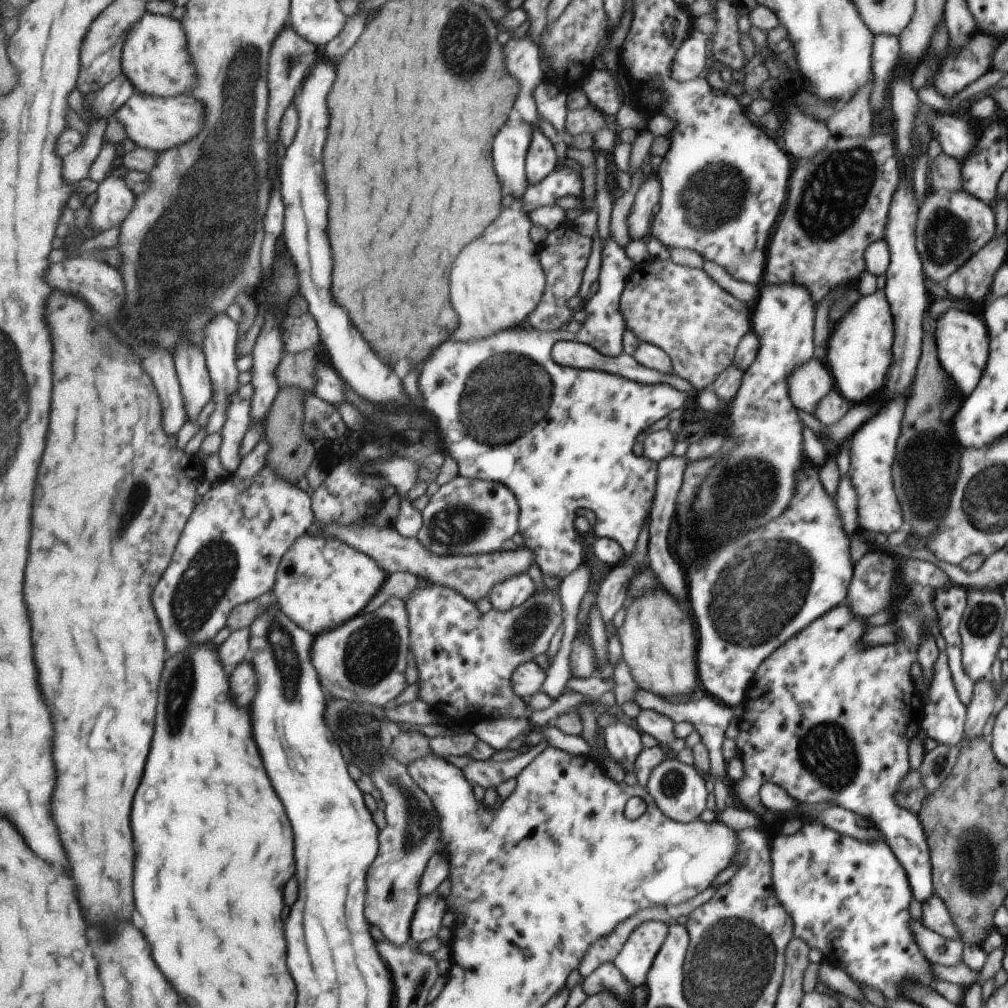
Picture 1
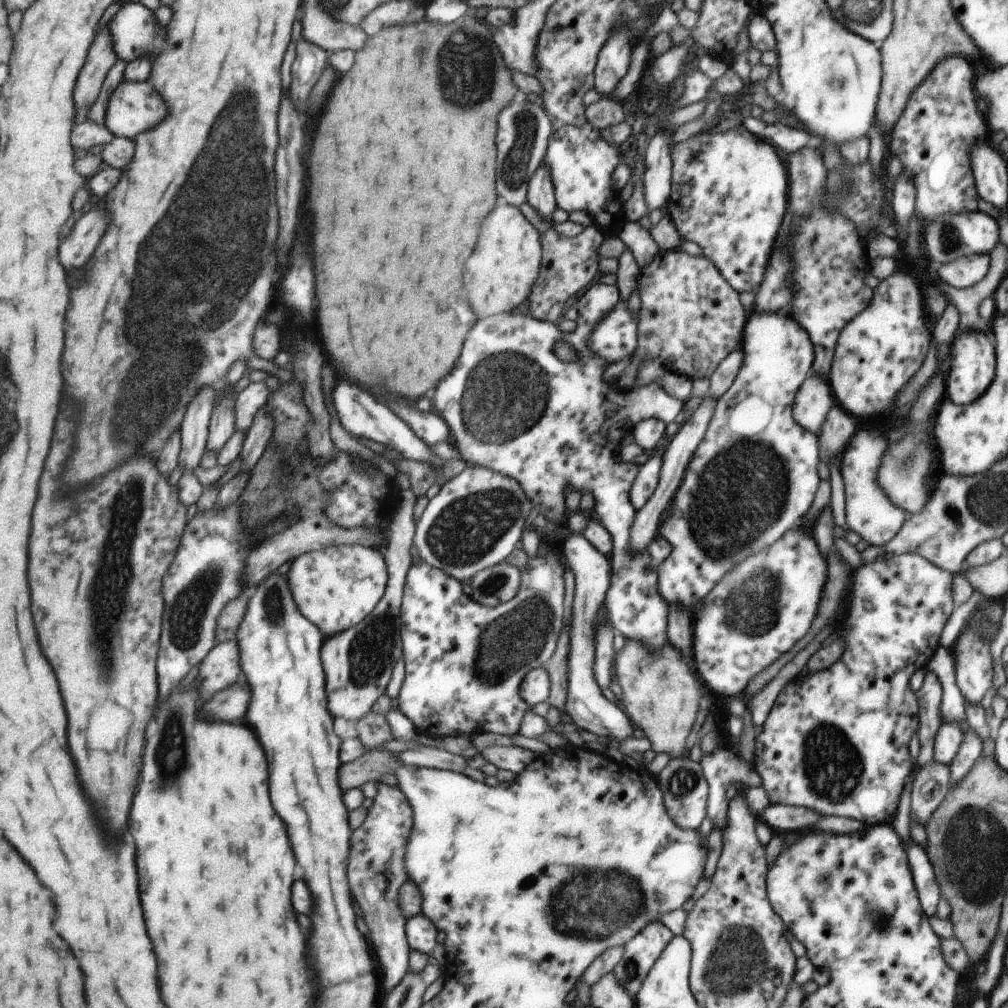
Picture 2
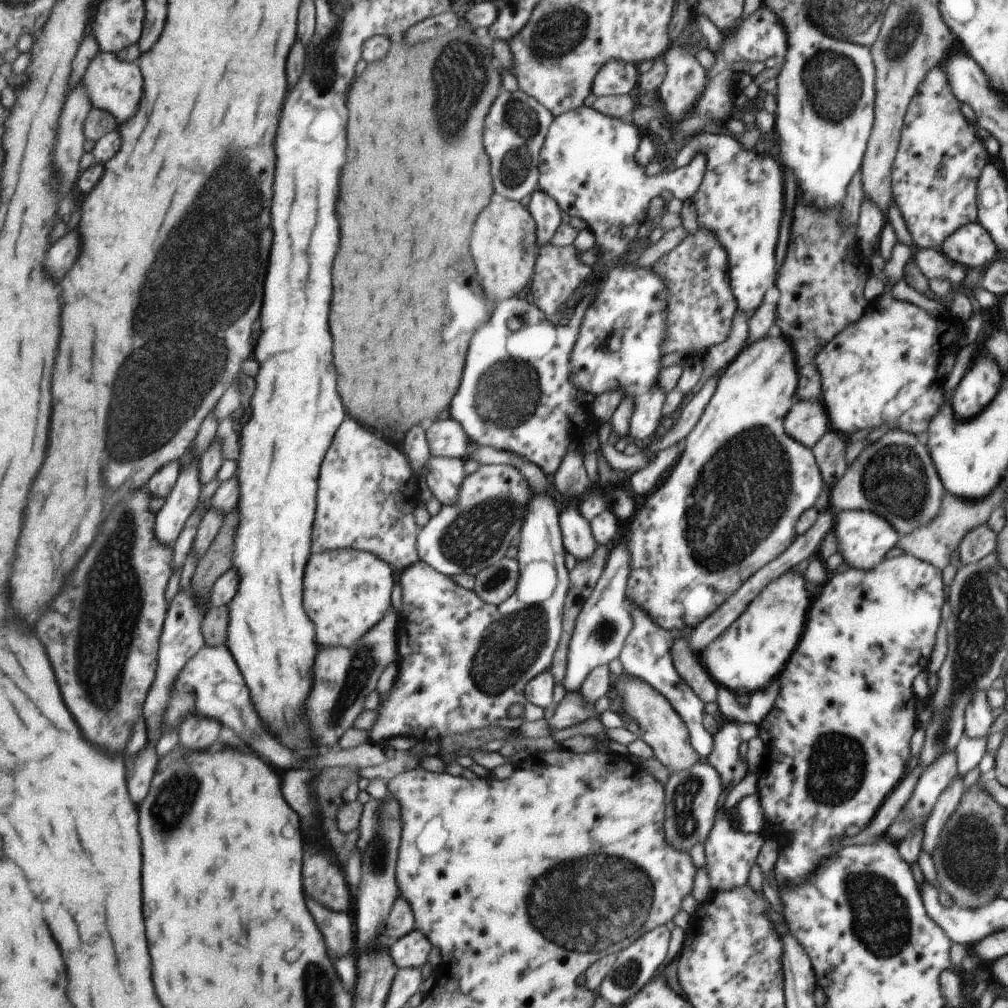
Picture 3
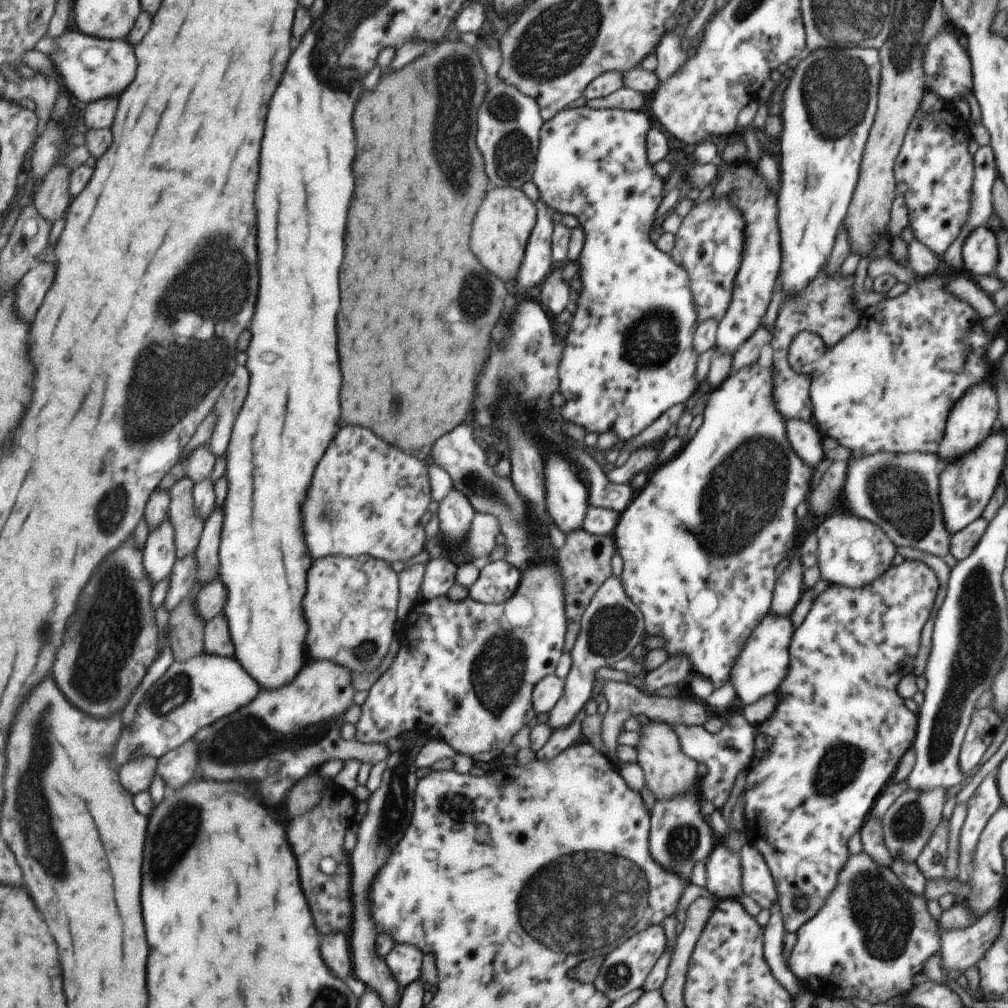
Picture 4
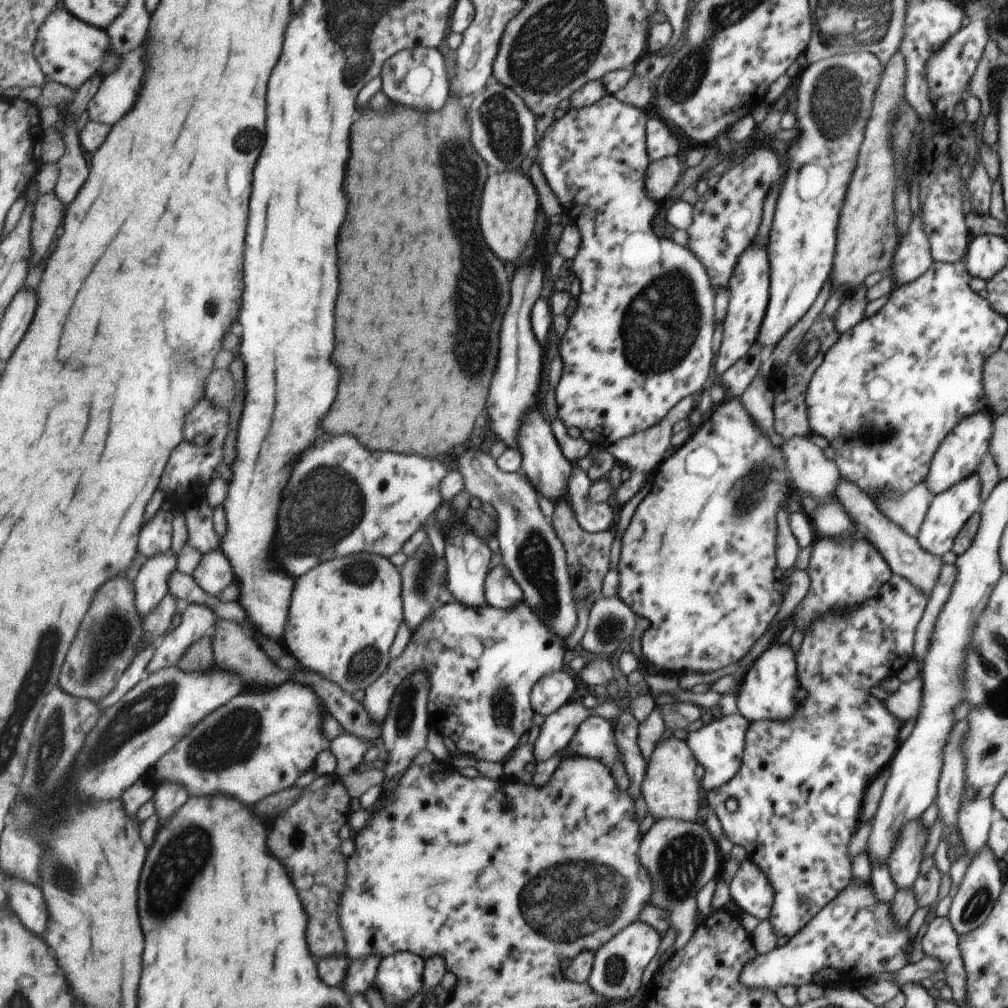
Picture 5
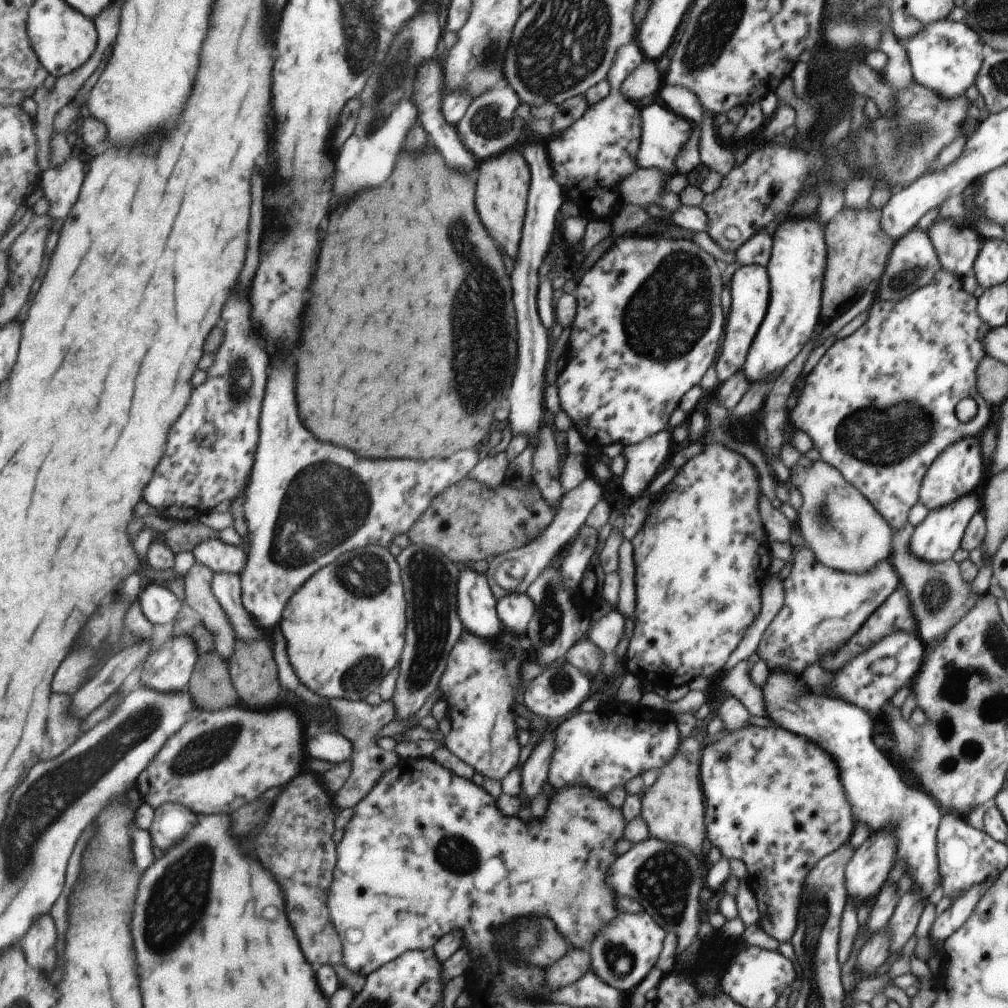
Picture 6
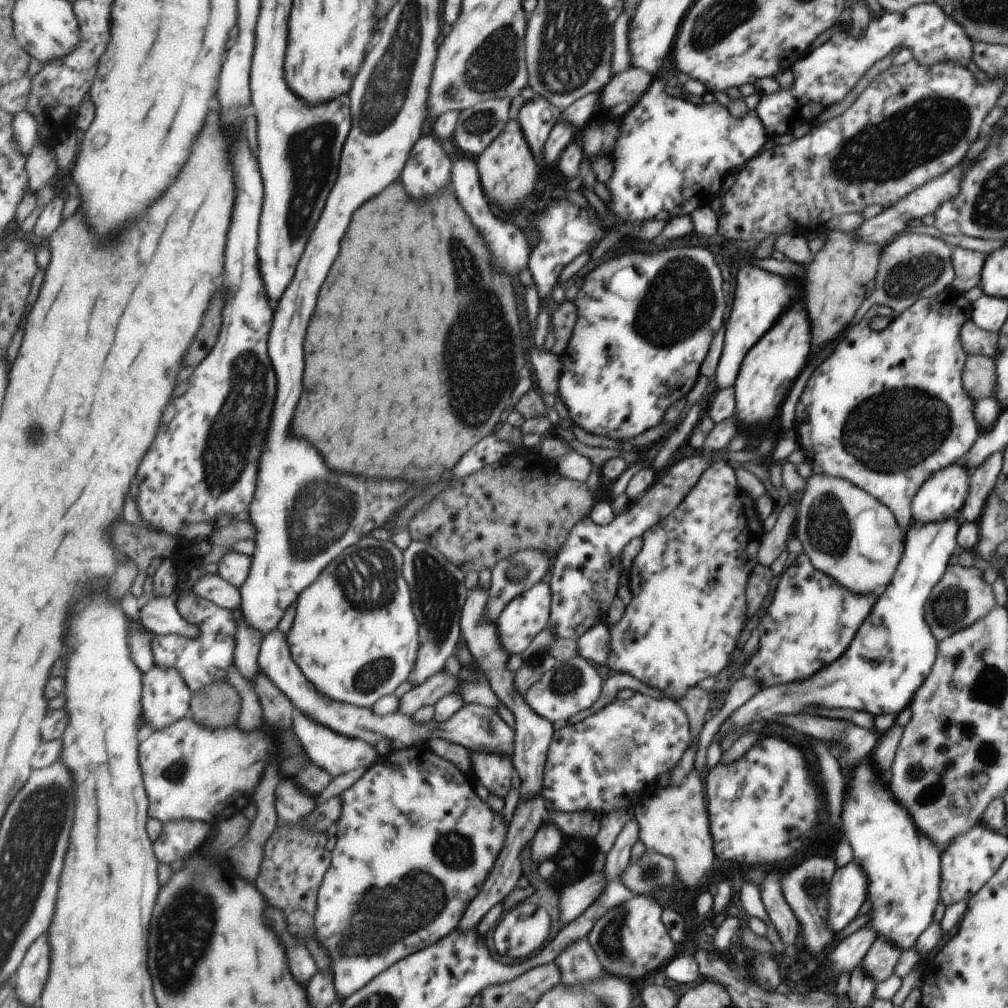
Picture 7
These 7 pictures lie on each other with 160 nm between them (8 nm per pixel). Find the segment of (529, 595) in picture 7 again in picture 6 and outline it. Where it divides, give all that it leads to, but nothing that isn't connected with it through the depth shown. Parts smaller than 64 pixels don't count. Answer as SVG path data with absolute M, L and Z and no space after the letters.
M525 592L507 593L498 600L498 613L507 631L513 631L528 641L528 628L536 611L534 600Z

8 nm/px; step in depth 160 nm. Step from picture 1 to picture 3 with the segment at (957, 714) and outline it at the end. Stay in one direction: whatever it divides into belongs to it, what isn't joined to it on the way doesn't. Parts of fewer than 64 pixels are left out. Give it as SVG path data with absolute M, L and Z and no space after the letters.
M954 750L943 751L921 771L913 792L885 832L893 844L897 845L913 829L922 828L939 794L956 775L955 764Z

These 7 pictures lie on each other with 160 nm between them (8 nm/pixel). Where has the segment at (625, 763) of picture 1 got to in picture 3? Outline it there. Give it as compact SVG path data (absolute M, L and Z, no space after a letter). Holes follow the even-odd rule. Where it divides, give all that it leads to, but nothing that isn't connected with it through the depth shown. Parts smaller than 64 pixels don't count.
M583 505L567 507L560 516L566 550L574 556L577 564L586 561L594 553L597 544L591 536ZM569 691L555 707L554 715L550 718L552 734L557 730L586 723L588 719L599 720L595 706L581 691Z

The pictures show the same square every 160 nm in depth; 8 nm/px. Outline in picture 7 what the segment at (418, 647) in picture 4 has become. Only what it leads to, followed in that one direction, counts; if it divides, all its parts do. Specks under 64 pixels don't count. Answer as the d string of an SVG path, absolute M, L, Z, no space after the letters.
M472 752L472 770L489 792L497 798L506 800L505 796L517 784L517 771L512 758L503 754L489 752Z

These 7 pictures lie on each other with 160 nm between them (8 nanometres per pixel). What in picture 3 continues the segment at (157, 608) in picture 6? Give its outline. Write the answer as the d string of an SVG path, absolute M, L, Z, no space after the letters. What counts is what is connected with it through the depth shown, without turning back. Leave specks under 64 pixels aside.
M190 449L180 458L180 475L178 481L175 483L171 494L166 498L164 505L158 512L156 520L156 535L160 541L165 544L173 545L175 540L179 538L181 530L185 528L189 516L193 514L193 510L200 504L202 497L202 480L201 480L201 456L195 456Z

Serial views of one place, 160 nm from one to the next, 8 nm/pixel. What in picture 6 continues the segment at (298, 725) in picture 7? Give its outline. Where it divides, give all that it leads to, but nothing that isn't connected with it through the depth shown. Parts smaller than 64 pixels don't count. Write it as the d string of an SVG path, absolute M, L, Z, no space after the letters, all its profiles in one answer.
M327 730L315 738L307 738L305 750L312 758L338 763L352 758L354 746L343 733L337 730Z

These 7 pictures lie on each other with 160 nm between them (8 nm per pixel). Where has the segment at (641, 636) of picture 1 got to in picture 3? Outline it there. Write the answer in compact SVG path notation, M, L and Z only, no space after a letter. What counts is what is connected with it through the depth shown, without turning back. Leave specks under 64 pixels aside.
M622 673L612 678L612 685L621 696L622 709L632 717L638 726L638 738L652 750L657 759L668 771L682 771L694 766L699 760L698 752L690 745L690 733L682 717L672 704L649 684L639 677Z

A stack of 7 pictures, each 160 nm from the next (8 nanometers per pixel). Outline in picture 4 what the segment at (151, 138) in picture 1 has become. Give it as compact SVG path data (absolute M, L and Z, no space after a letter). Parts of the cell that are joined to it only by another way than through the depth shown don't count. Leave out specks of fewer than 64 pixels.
M65 30L61 38L47 36L35 44L35 50L47 54L55 66L56 72L64 82L64 86L71 92L72 99L81 106L95 103L95 100L121 96L137 78L137 56L135 48L125 42L109 42L105 38L98 38L82 32Z

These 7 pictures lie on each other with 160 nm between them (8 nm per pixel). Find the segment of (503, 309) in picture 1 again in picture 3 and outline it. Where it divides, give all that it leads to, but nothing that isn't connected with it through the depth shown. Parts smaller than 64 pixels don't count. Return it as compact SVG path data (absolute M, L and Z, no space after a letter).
M495 196L491 208L479 216L479 224L475 224L475 240L471 240L477 280L487 292L487 298L499 304L519 296L529 282L533 282L539 251L538 224L530 209L519 201Z

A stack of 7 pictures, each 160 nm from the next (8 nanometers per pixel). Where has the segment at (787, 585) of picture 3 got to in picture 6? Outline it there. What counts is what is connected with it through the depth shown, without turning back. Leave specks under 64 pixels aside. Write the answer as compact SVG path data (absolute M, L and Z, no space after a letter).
M775 670L769 672L765 684L761 686L763 694L763 710L765 716L775 722L777 727L787 728L789 732L799 732L799 736L807 736L807 740L815 740L815 744L823 744L839 764L843 764L843 784L847 784L847 792L851 792L851 804L855 804L855 820L865 822L867 828L873 832L879 826L893 826L895 836L899 836L899 852L897 859L905 862L905 872L913 874L914 883L911 889L915 889L925 900L933 892L937 884L937 859L935 856L935 837L937 834L937 824L939 824L939 809L935 802L924 792L907 788L895 768L883 758L883 754L873 746L871 742L871 720L869 716L859 710L853 704L845 704L843 700L835 698L823 698L807 692L807 686L801 684L801 680L793 672L783 672Z

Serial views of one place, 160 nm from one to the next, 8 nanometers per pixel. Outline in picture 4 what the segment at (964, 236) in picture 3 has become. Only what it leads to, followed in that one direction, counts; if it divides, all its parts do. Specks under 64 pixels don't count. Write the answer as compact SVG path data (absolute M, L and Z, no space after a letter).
M984 226L971 230L961 246L960 256L963 269L969 271L973 276L992 275L999 258L995 232L991 232Z

